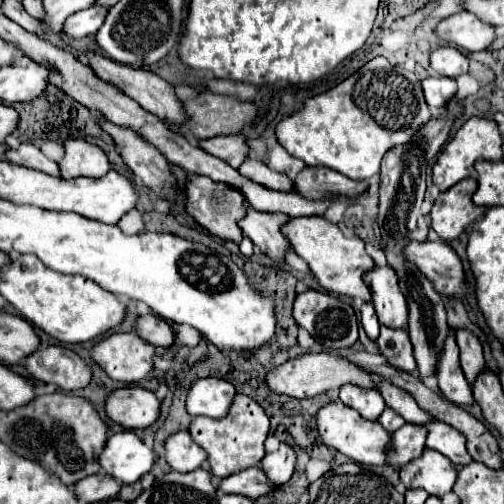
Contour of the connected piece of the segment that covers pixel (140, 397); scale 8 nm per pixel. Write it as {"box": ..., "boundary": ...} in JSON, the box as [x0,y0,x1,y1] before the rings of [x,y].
{"box":[106,387,162,429],"boundary":[[[124,387],[106,399],[106,415],[126,429],[146,429],[160,417],[162,401],[148,389]]]}

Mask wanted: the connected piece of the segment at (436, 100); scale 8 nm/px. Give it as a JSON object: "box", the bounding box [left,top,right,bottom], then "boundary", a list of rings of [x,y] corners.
{"box":[422,75,456,107],"boundary":[[[430,75],[422,81],[422,89],[424,89],[424,97],[426,103],[430,107],[442,107],[446,105],[454,93],[456,93],[456,81],[448,79],[448,77],[438,77],[438,75]]]}

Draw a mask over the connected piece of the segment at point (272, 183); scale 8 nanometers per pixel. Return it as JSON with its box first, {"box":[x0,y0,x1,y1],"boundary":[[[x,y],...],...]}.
{"box":[238,157,292,191],"boundary":[[[246,157],[246,161],[240,165],[238,171],[240,171],[240,175],[244,175],[244,177],[248,177],[248,179],[252,179],[268,189],[292,191],[292,181],[286,175],[270,169],[268,165],[264,165],[262,161],[256,161],[252,157]]]}

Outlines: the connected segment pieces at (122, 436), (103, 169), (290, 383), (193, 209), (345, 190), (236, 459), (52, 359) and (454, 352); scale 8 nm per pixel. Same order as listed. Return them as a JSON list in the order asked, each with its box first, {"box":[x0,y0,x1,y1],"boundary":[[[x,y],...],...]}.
[{"box":[98,431,154,483],"boundary":[[[122,431],[108,437],[106,447],[98,459],[102,471],[120,483],[134,483],[154,467],[154,451],[134,433]]]},{"box":[58,139,110,179],"boundary":[[[84,139],[64,141],[64,157],[58,165],[64,179],[72,179],[78,175],[102,177],[110,171],[110,161],[106,153],[98,145],[92,145]]]},{"box":[266,353,376,399],"boundary":[[[308,353],[302,355],[298,359],[286,361],[280,367],[276,367],[268,377],[266,383],[272,391],[288,395],[288,397],[296,397],[296,399],[304,399],[304,397],[314,397],[320,393],[326,393],[330,389],[340,389],[346,383],[358,385],[358,387],[366,387],[372,389],[376,387],[374,383],[374,373],[362,369],[360,365],[348,361],[342,355],[330,355],[330,353]]]},{"box":[186,175,246,241],"boundary":[[[188,175],[186,179],[186,211],[194,217],[194,221],[210,231],[212,235],[224,239],[224,241],[242,241],[242,231],[238,229],[238,221],[246,213],[246,201],[240,191],[226,183],[216,183],[210,177],[204,175]]]},{"box":[294,167,368,199],"boundary":[[[306,167],[294,179],[294,191],[302,193],[302,197],[314,197],[314,199],[326,197],[328,193],[356,197],[366,189],[368,189],[368,181],[348,179],[342,173],[332,171],[328,167]]]},{"box":[190,395,270,477],"boundary":[[[236,395],[234,403],[226,417],[222,419],[210,419],[210,417],[196,417],[190,425],[192,439],[208,453],[212,475],[216,477],[228,477],[242,469],[254,467],[262,461],[266,455],[264,441],[270,431],[270,421],[264,409],[248,395]]]},{"box":[26,345,92,391],"boundary":[[[50,345],[32,353],[26,359],[26,369],[34,379],[56,383],[64,391],[84,389],[92,381],[90,365],[80,355],[60,345]]]},{"box":[436,329,472,405],"boundary":[[[450,329],[446,337],[446,345],[442,347],[442,353],[438,355],[438,369],[436,369],[438,387],[444,393],[444,397],[456,405],[472,405],[472,389],[466,381],[460,359],[458,359],[458,345],[454,329]]]}]

